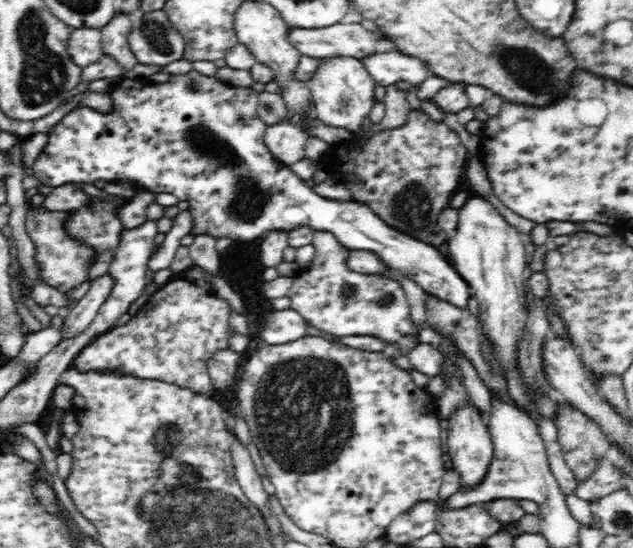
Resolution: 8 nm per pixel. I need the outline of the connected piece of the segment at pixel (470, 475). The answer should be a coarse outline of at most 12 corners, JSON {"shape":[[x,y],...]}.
{"shape":[[459,405],[448,420],[448,465],[461,489],[487,474],[494,455],[485,416]]}

